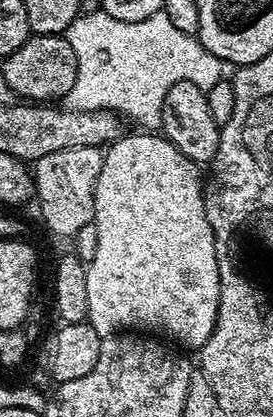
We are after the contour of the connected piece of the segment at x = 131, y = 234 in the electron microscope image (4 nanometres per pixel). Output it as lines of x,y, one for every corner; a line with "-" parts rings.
124,134
103,153
103,165
97,177
95,186
95,219
93,223
97,230
97,252
91,263
87,264
87,281
89,282
89,310
86,323
97,330
99,336
114,336
120,330
134,330
139,334
154,334
180,349
198,350
209,342
213,334
213,326
217,322
219,309
219,267
217,266
217,250
213,238
213,226
209,226
209,218
203,205
204,177
199,177
200,165
195,164
177,146
169,143
162,134
139,134
131,136

